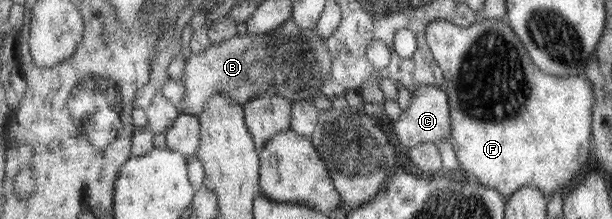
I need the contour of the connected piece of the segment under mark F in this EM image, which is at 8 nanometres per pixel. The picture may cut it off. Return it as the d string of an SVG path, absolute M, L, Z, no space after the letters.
M481 19L471 27L458 27L448 21L436 21L427 28L426 41L431 47L431 51L443 69L447 80L447 92L451 99L451 116L453 125L452 147L459 161L459 169L462 173L472 173L484 186L490 186L510 197L516 191L523 187L540 188L545 194L554 194L556 191L566 190L570 185L576 185L574 179L584 175L584 169L588 165L590 153L593 150L593 125L592 125L592 107L595 106L596 96L595 87L592 81L589 81L585 75L572 77L558 77L556 75L546 75L538 65L532 63L524 43L520 37L514 33L506 21L498 19Z

